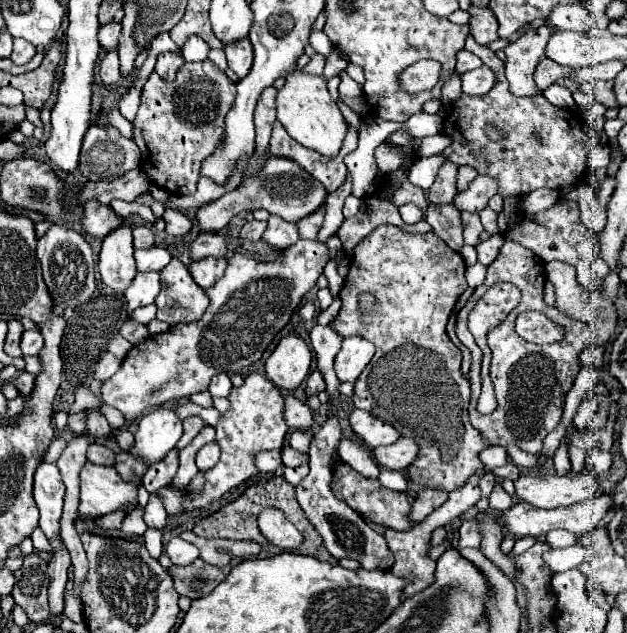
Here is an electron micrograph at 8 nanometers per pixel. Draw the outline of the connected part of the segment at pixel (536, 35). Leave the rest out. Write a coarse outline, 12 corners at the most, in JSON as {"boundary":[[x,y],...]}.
{"boundary":[[552,25],[530,29],[506,51],[514,95],[540,93],[533,75]]}

